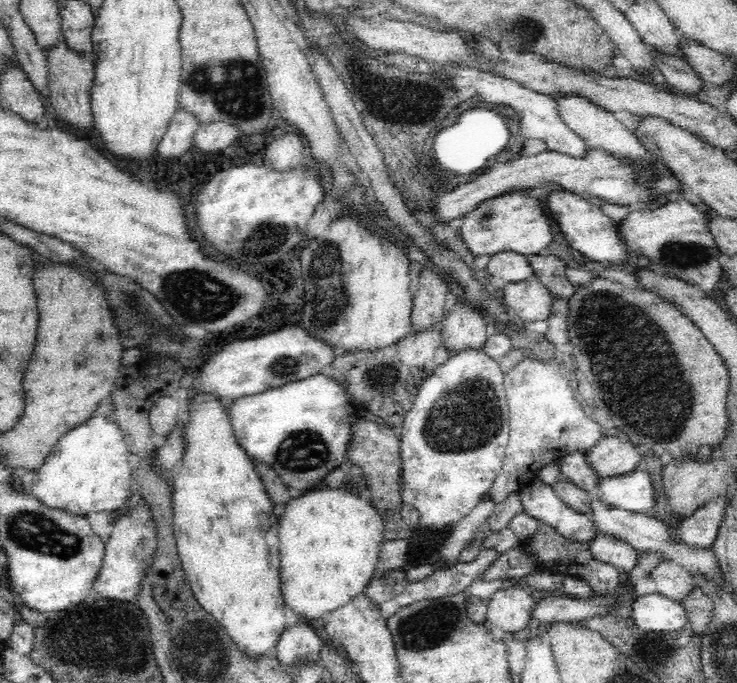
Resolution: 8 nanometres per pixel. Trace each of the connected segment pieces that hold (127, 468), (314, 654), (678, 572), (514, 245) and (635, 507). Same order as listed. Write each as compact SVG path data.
M93 414L57 441L44 464L35 470L31 493L48 505L56 505L61 510L82 516L89 512L112 512L118 510L126 500L134 500L132 470L123 430L108 416Z
M306 617L298 618L296 624L290 624L281 630L275 645L276 657L282 664L298 659L318 659L322 641L314 626Z
M668 558L660 559L650 572L661 594L683 600L694 586L694 576L686 567Z
M532 187L506 189L504 192L496 193L494 196L481 200L476 208L467 212L460 224L460 232L470 249L478 255L493 255L503 250L514 250L527 255L545 253L554 240L552 224L556 223L552 218L552 213L548 212L548 203L546 202L540 196L532 196Z
M645 463L633 472L603 478L597 493L618 508L636 513L651 513L658 504L658 488Z

